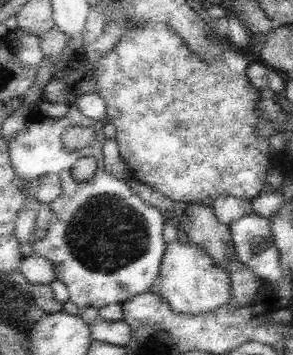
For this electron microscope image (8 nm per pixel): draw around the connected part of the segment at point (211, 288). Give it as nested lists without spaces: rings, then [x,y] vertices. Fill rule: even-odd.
[[[178,240],[167,245],[157,280],[160,297],[169,303],[173,311],[184,315],[213,312],[226,305],[232,295],[232,282],[232,271],[217,266],[201,247]]]

